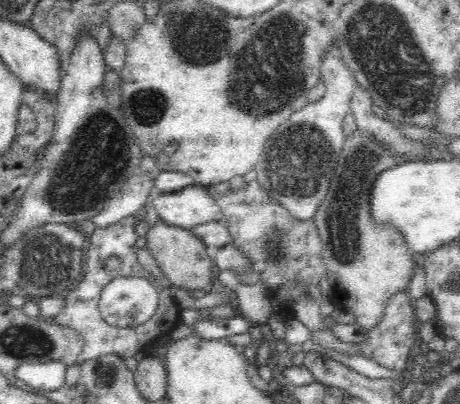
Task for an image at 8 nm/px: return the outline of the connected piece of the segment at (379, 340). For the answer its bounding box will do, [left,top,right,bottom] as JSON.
[354,289,421,370]

